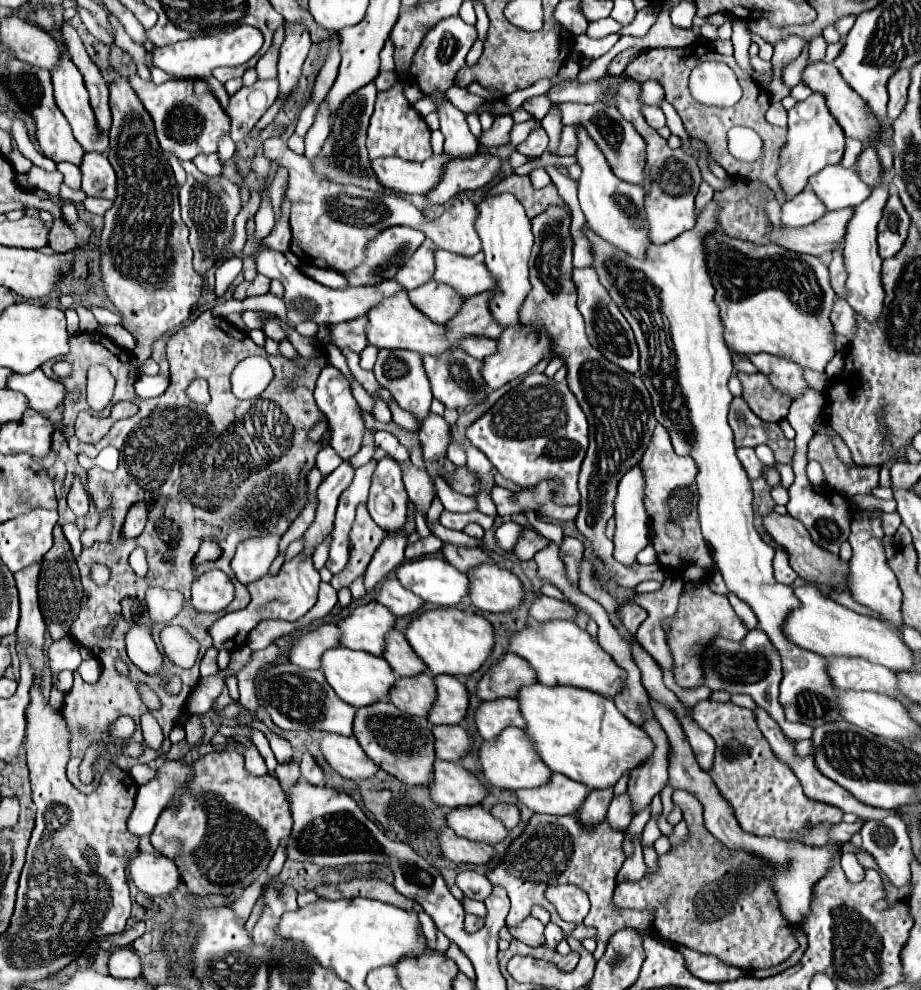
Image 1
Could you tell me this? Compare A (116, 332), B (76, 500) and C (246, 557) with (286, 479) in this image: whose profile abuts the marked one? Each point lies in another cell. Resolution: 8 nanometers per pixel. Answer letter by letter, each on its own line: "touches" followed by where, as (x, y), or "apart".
A: touches (114, 342)
B: touches (86, 491)
C: touches (235, 551)

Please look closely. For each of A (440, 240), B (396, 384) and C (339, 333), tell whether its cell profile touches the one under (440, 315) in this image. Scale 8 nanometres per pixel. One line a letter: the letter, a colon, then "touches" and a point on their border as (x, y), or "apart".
A: apart
B: apart
C: apart

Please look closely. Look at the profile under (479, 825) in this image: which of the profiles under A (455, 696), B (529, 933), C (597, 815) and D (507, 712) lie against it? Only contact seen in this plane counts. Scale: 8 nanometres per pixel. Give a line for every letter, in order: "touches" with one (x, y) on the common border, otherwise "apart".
A: apart
B: apart
C: apart
D: apart

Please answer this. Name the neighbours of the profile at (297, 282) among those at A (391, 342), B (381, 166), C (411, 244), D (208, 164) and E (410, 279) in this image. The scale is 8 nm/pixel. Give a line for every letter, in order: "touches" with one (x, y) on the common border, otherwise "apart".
A: touches (383, 299)
B: apart
C: touches (371, 284)
D: apart
E: touches (397, 283)

